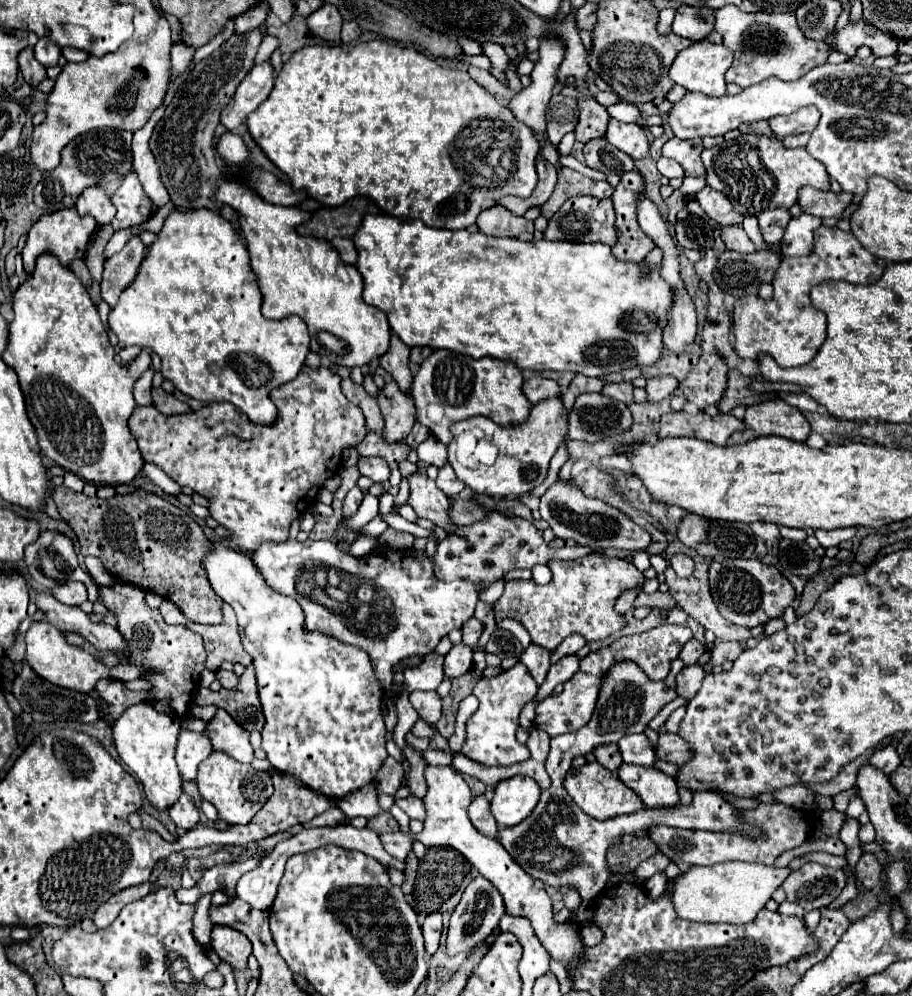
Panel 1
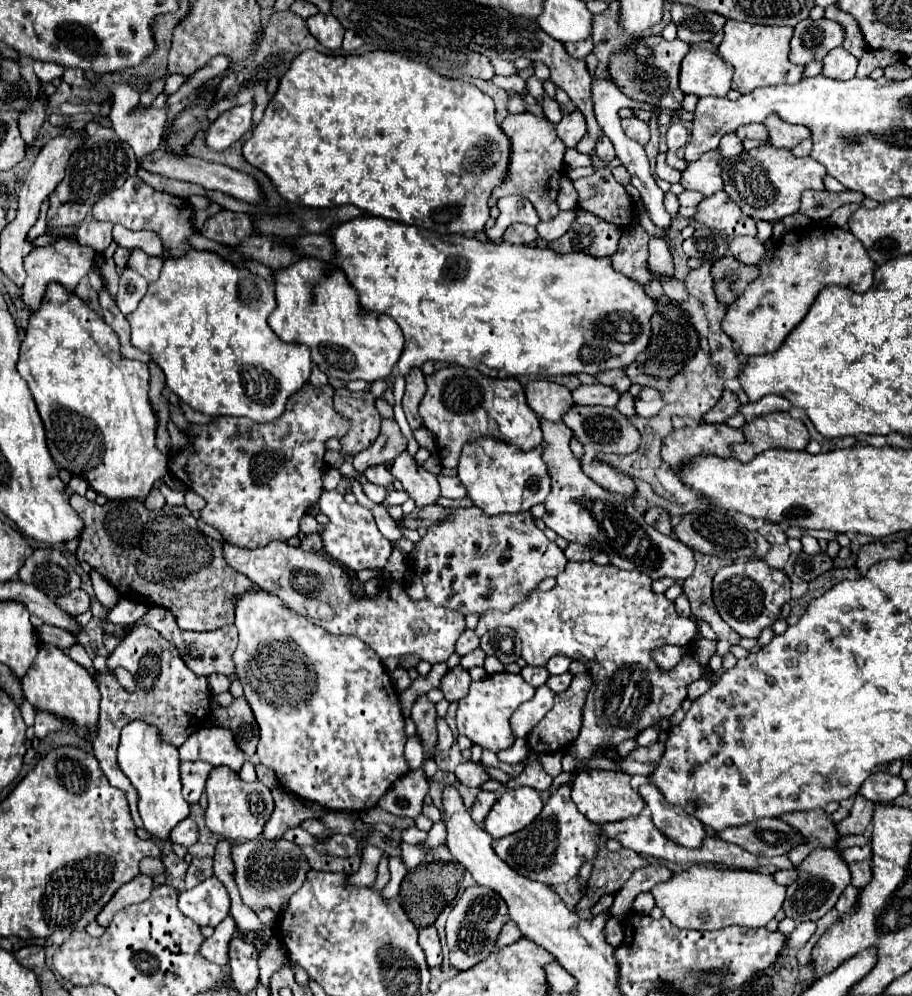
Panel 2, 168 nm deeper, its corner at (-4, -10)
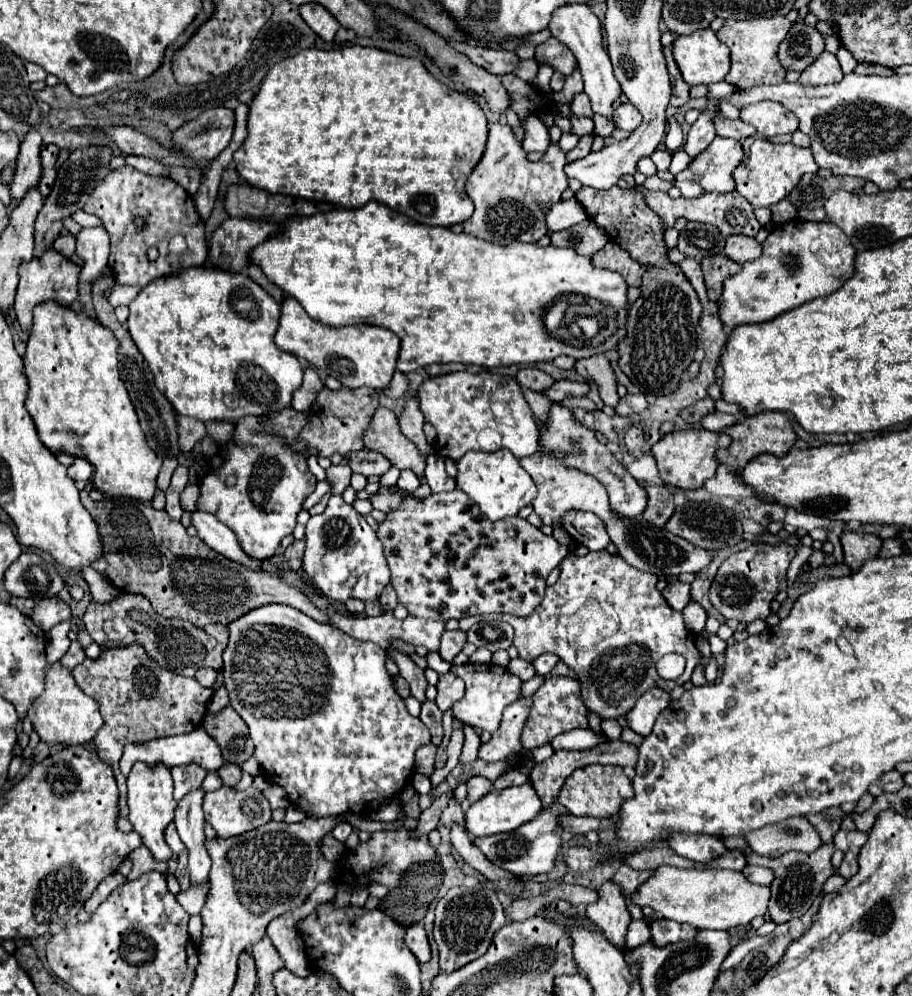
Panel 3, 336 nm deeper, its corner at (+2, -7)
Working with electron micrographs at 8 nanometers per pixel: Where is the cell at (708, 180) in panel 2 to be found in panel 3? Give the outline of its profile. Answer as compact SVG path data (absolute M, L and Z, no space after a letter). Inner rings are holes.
M716 137L714 141L720 141L720 149L708 147L706 151L702 151L698 157L694 157L688 169L676 175L676 181L678 179L696 181L702 185L704 191L714 191L714 193L734 191L732 171L744 159L742 147L734 139Z

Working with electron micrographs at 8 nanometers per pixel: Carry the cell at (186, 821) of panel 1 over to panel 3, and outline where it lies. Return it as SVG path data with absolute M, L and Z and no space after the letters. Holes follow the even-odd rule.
M170 823L168 827L166 827L166 843L170 845L170 849L178 855L178 853L182 853L182 851L186 851L186 845L182 843L182 839L178 837L178 831L176 831L176 827L174 827L174 823Z

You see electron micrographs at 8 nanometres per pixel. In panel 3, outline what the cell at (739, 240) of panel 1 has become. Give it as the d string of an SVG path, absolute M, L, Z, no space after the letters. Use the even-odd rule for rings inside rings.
M730 235L726 239L726 247L724 253L736 261L736 263L746 263L746 261L754 261L762 255L762 247L754 237L746 237L746 235Z

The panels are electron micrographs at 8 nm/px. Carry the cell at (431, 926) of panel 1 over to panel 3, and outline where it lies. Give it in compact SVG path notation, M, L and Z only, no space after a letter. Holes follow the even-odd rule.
M414 923L408 927L406 931L406 945L410 947L410 951L416 955L416 959L420 963L426 963L430 961L430 943L428 943L428 937L426 937L426 929L424 929L424 923Z

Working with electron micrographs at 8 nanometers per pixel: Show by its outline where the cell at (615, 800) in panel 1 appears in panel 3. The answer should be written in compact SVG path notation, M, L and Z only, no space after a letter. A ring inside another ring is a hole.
M586 765L576 769L560 789L560 803L572 815L590 815L590 817L614 817L618 815L622 803L634 797L634 789L624 769L618 765Z

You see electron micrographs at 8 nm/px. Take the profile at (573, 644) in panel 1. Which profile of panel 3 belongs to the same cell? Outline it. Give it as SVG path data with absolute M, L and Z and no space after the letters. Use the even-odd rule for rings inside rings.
M540 655L532 665L536 667L536 673L548 675L548 673L554 669L554 665L556 665L558 661L560 661L560 659L558 659L556 655Z

